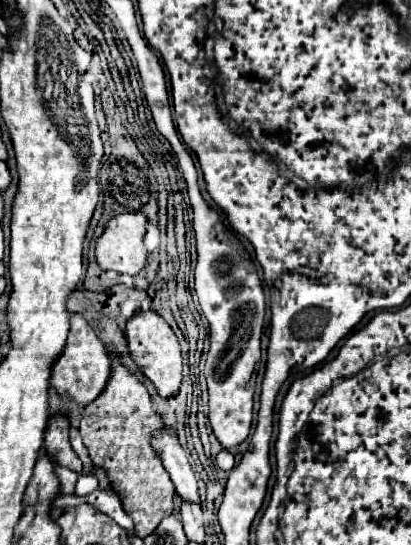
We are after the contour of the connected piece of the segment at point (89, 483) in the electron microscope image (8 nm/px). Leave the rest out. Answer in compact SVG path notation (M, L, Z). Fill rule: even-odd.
M79 476L79 480L77 480L77 488L75 488L75 494L77 494L77 496L91 494L97 486L99 486L99 482L97 482L95 476Z

